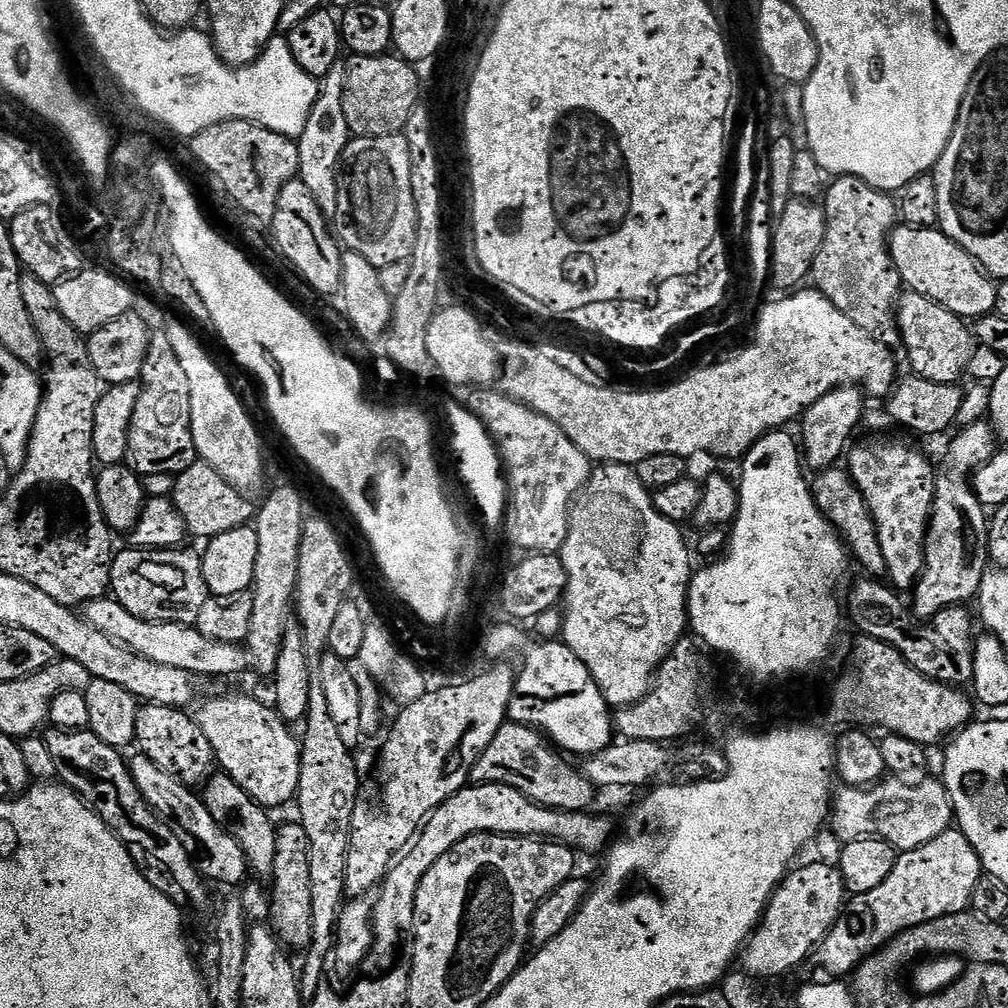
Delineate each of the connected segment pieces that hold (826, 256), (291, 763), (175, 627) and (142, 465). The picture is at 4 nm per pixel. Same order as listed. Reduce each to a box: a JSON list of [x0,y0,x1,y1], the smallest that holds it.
[[810,176,902,350],[194,692,302,810],[82,598,250,678],[127,334,197,478]]

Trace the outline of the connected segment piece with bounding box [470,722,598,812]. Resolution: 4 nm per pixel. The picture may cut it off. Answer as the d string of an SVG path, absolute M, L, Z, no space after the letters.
M505 722L494 734L494 742L476 760L470 777L474 784L501 784L514 786L526 798L547 808L563 812L583 812L591 809L598 789L585 778L583 771L563 760L565 757L546 739L543 732L526 724Z

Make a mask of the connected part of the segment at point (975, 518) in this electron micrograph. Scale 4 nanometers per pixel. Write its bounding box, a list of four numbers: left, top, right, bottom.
[928,420,998,562]

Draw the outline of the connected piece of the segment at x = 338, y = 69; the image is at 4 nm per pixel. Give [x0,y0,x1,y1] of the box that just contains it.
[297,59,352,219]

